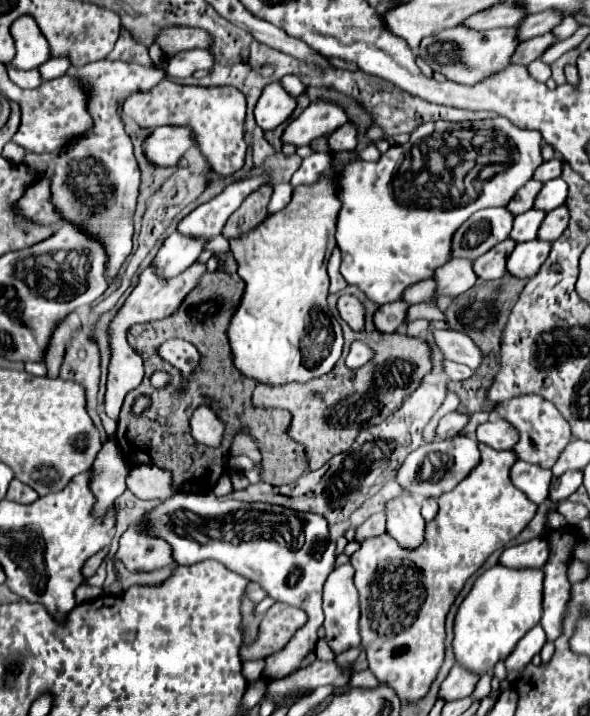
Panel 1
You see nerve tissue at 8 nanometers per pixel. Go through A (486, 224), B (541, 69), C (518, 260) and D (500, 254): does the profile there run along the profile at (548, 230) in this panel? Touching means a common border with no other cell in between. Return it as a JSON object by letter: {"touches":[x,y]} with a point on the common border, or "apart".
{"A":"apart","B":"apart","C":{"touches":[544,239]},"D":"apart"}

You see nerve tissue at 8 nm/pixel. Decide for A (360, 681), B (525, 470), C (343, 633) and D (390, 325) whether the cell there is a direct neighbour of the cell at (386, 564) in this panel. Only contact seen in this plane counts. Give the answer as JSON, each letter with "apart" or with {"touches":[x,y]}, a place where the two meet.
{"A":{"touches":[374,676]},"B":{"touches":[517,487]},"C":{"touches":[358,602]},"D":"apart"}

